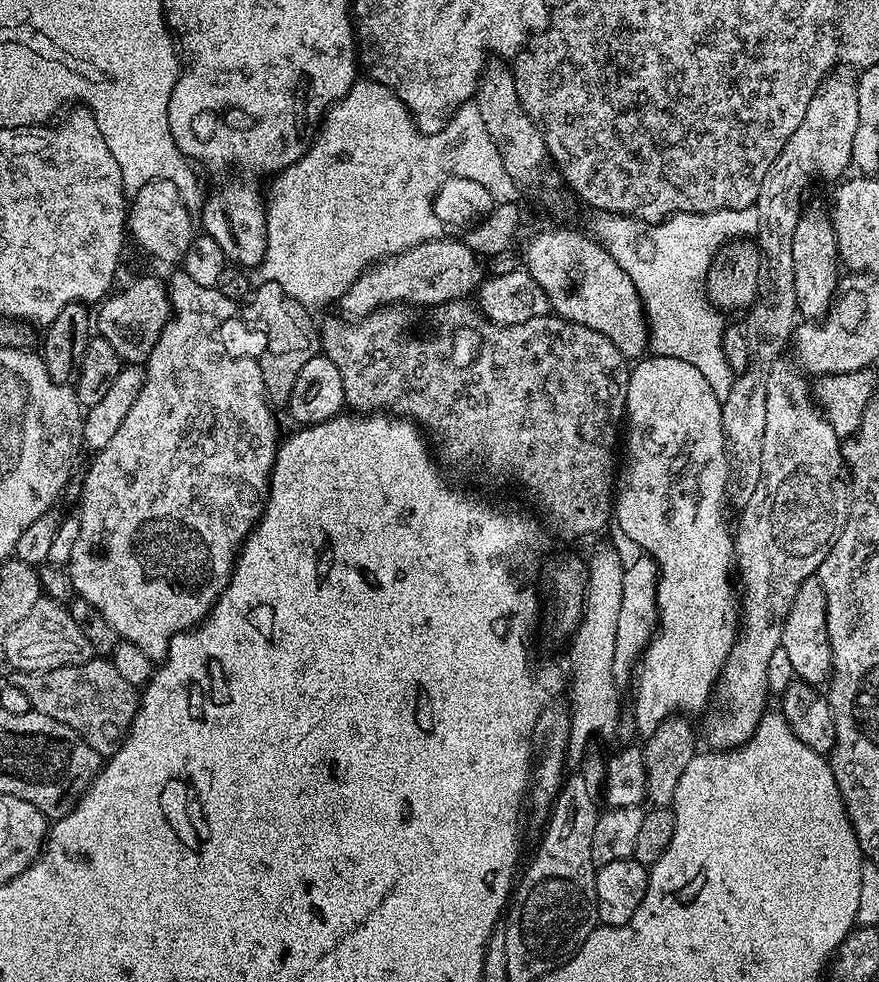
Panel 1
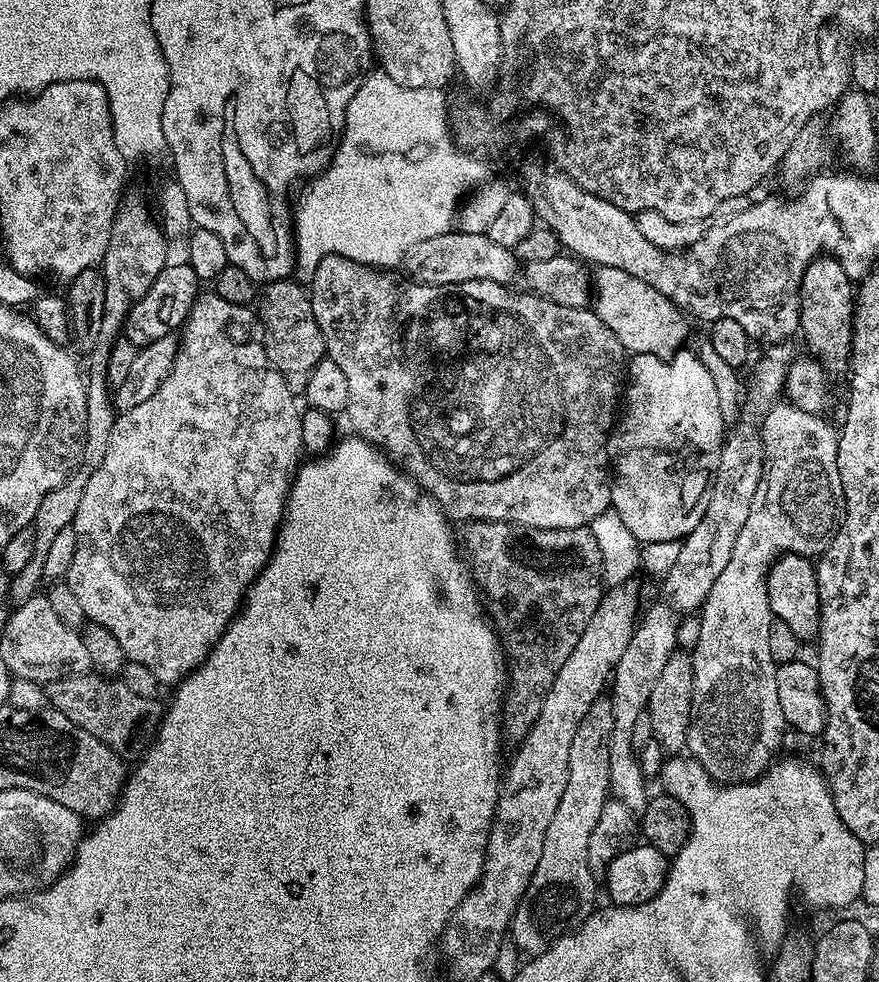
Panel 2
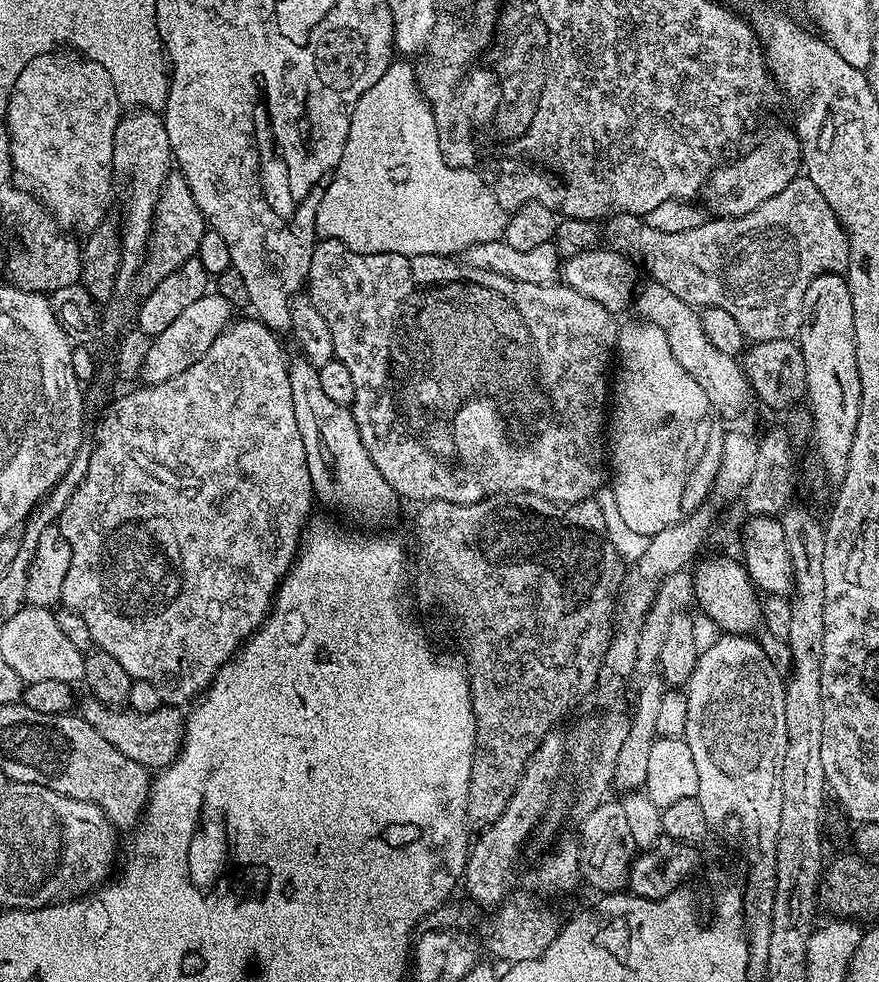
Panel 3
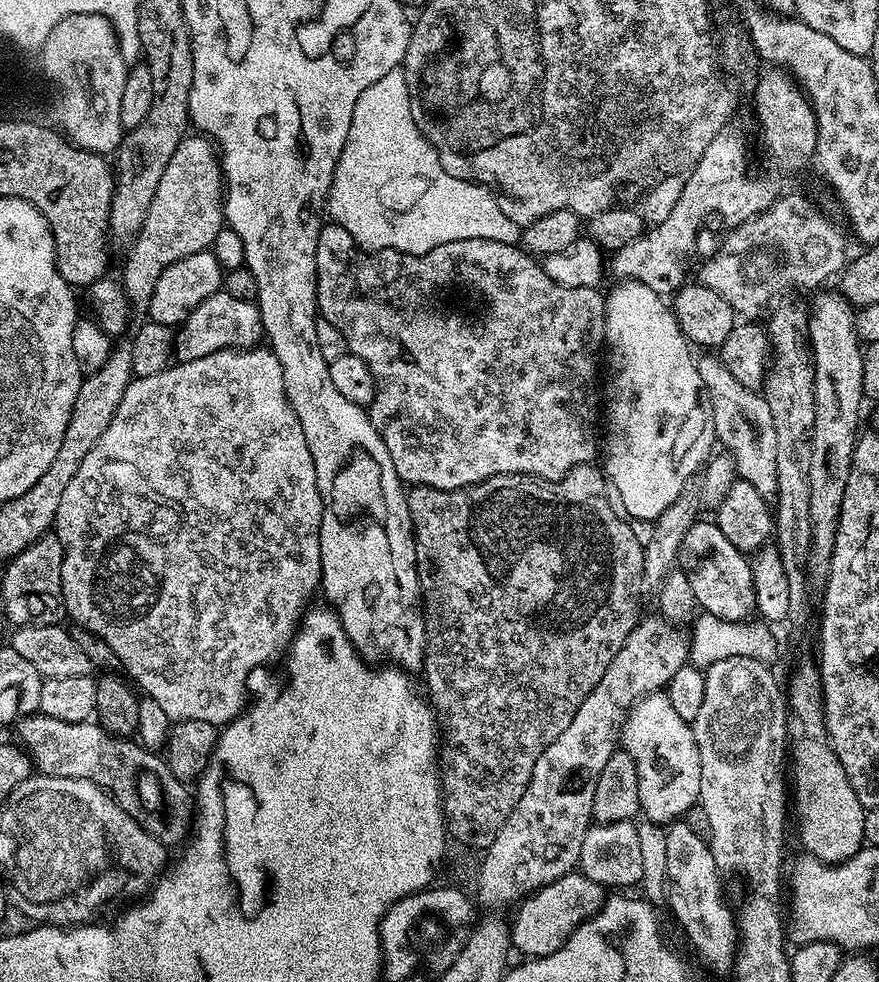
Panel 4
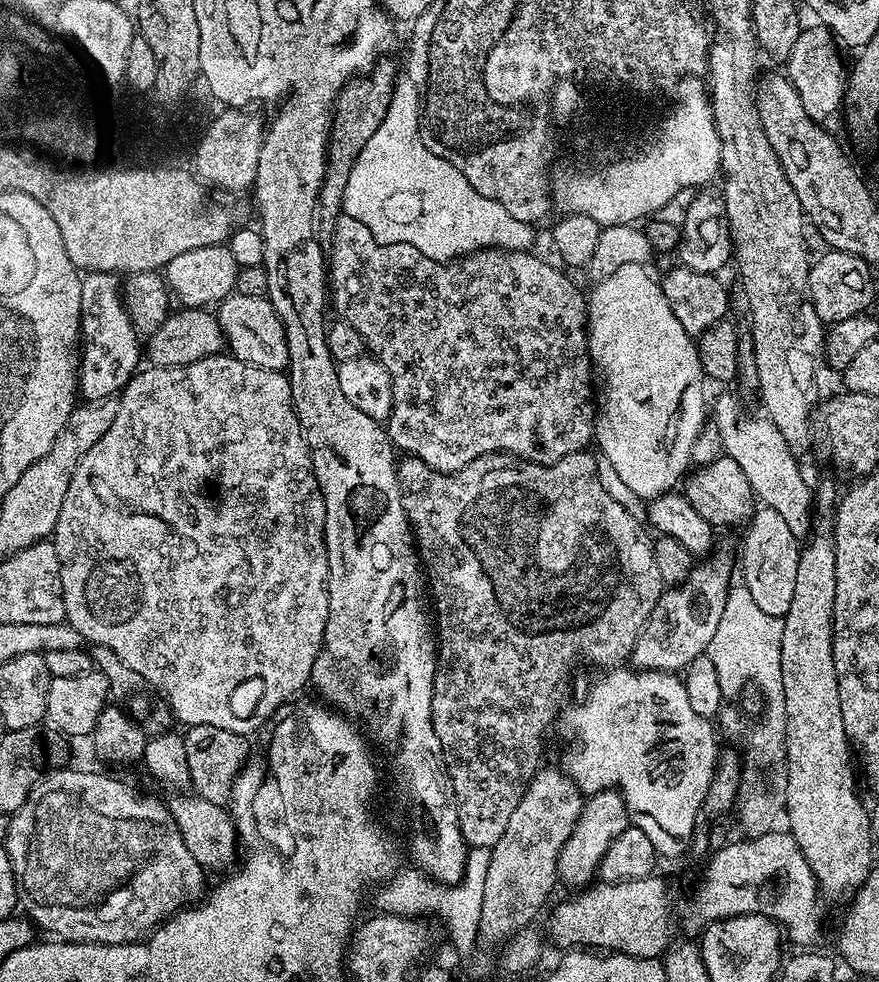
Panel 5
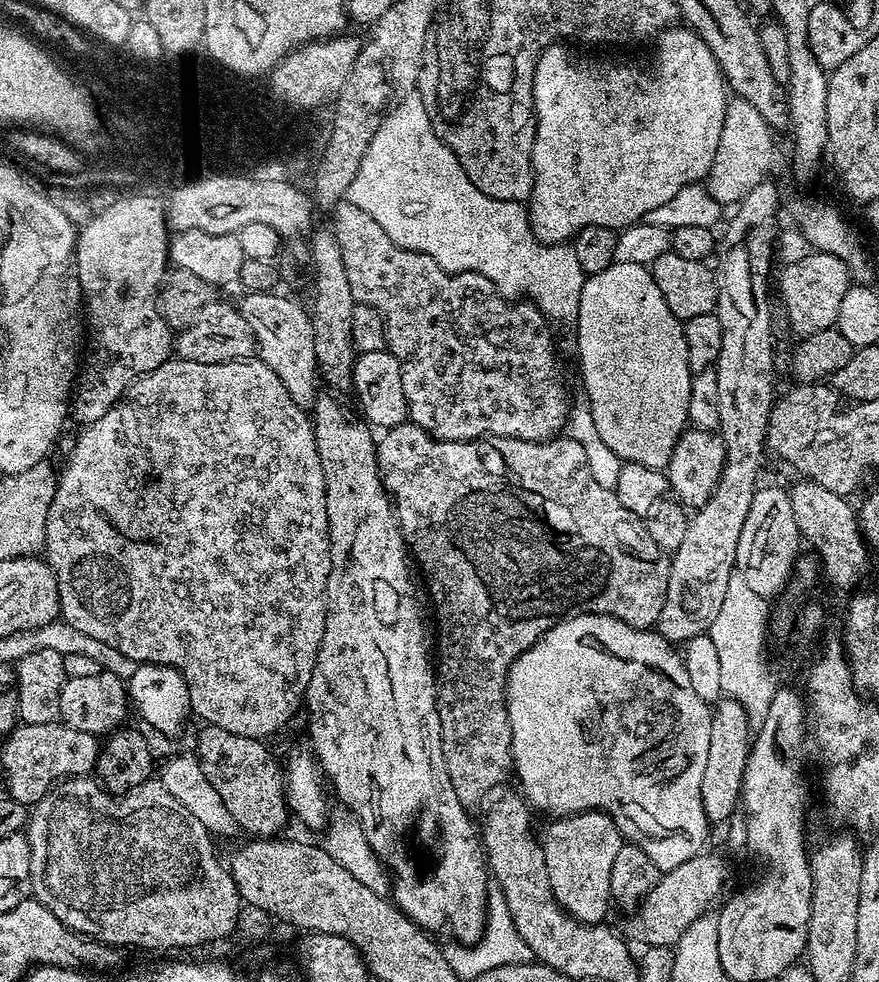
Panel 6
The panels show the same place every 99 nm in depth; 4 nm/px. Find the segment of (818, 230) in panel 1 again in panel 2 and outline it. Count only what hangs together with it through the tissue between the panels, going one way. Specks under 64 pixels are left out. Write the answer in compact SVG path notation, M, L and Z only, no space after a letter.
M821 254L806 266L800 283L800 330L813 357L829 373L845 371L852 354L854 284L831 254Z

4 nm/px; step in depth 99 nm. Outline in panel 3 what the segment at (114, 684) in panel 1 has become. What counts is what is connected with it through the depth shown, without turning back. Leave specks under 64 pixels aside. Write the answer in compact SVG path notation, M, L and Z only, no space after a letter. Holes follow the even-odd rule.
M91 694L85 695L85 700L78 704L78 715L110 746L122 750L126 758L134 758L142 767L149 770L159 770L173 764L180 747L184 745L184 721L185 713L176 706L161 706L149 713L136 712L135 709L125 706L122 708L108 708L102 702L95 700ZM181 712L181 713L180 713Z

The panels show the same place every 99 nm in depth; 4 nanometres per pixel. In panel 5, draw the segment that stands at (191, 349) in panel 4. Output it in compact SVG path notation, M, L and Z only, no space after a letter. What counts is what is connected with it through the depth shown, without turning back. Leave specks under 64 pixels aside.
M233 294L218 305L220 329L224 331L226 348L231 355L244 364L284 372L288 367L288 347L284 323L278 318L274 306L262 296Z

